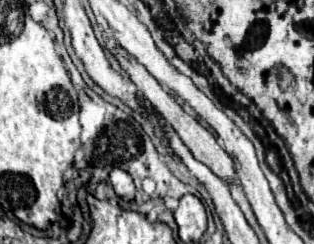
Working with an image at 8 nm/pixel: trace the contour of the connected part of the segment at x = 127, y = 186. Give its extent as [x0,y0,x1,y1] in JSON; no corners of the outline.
[110,167,136,201]

